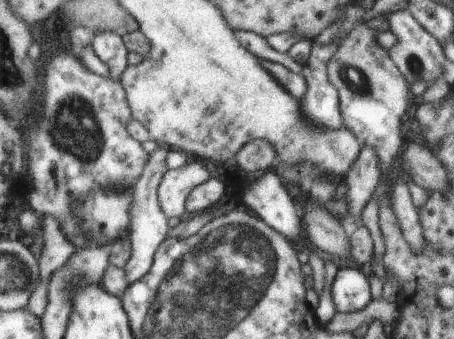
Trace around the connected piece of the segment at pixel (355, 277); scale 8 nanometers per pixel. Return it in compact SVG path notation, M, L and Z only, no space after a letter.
M356 268L337 269L329 290L336 313L360 310L370 300L368 280Z

